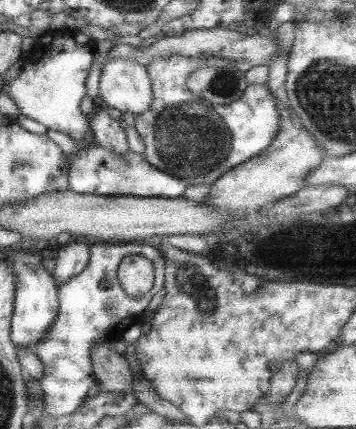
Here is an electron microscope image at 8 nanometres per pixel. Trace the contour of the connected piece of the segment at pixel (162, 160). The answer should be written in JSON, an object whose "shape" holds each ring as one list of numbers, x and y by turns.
{"shape":[[172,54,150,63,147,67,155,87,155,104,152,105,151,112,136,117,136,126,147,145,144,156,161,171,186,181,190,186,211,186,232,169,260,157,268,147,272,147,278,137,282,120,281,109,279,99,276,99,268,83,250,86,242,101,234,105,220,106,212,104,212,101,207,101,204,97,197,97,188,88,192,75,201,69,199,59]]}

